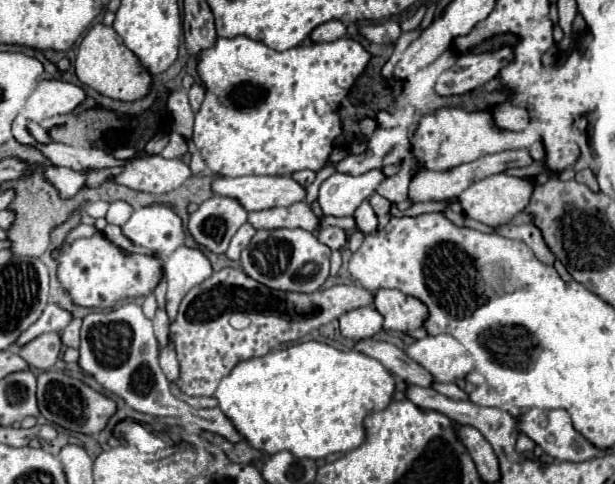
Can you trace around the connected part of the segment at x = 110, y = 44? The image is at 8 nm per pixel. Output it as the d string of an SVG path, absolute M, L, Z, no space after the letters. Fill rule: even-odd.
M103 23L93 25L83 37L77 49L75 75L79 77L81 83L93 87L101 95L119 101L137 101L149 93L151 85L151 77L149 73L145 73L145 69L141 69L141 65L137 65L137 57L133 57L133 53L125 49L125 43L121 41L121 37L117 37L115 29Z

